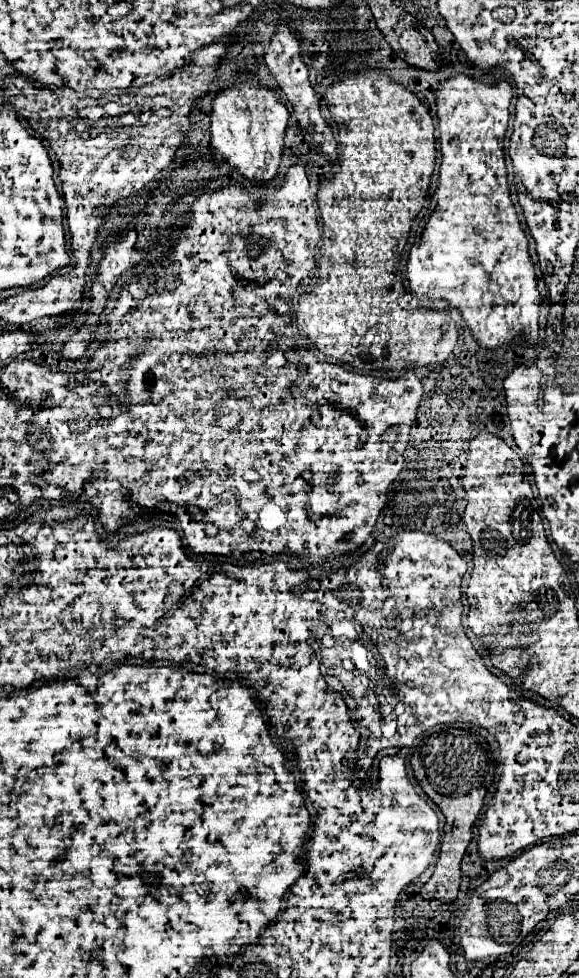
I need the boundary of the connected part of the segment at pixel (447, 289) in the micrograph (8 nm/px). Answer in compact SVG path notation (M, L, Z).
M458 74L442 82L436 92L436 108L440 120L440 182L434 194L436 210L432 212L422 240L410 248L406 278L412 294L418 298L446 300L450 308L464 314L474 340L482 348L502 348L524 332L522 342L536 346L538 340L538 310L540 294L536 288L534 264L528 254L528 240L520 226L518 214L510 200L506 166L504 166L504 134L510 118L512 86L502 80L496 86L486 86L474 78Z

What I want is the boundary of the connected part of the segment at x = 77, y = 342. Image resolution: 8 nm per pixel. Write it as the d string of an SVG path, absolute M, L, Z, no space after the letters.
M78 330L72 338L72 342L66 342L62 346L62 356L78 362L84 358L84 350L86 350L86 344L84 344L84 330Z

